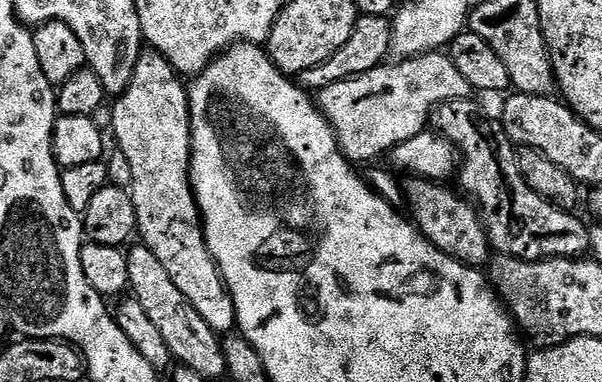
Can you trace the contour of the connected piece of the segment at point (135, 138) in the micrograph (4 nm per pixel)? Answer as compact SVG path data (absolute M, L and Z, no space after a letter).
M156 52L142 53L139 64L135 68L135 76L128 89L114 102L113 125L111 134L117 137L116 149L127 156L131 163L131 173L135 180L131 187L135 216L137 217L136 233L141 234L140 241L167 268L167 276L175 280L175 288L195 304L195 312L207 320L210 328L218 336L224 336L237 326L237 309L225 279L221 277L221 269L209 251L209 244L205 234L205 223L201 217L201 210L197 207L197 195L194 193L191 167L193 164L193 119L189 110L189 91L182 75L178 74L168 60Z

